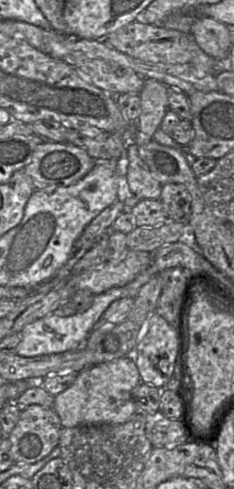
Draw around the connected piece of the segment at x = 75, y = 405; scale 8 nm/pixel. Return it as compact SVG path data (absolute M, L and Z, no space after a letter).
M127 356L93 365L80 371L74 383L54 397L52 408L64 428L123 424L138 412L133 400L133 390L141 382L136 362Z

